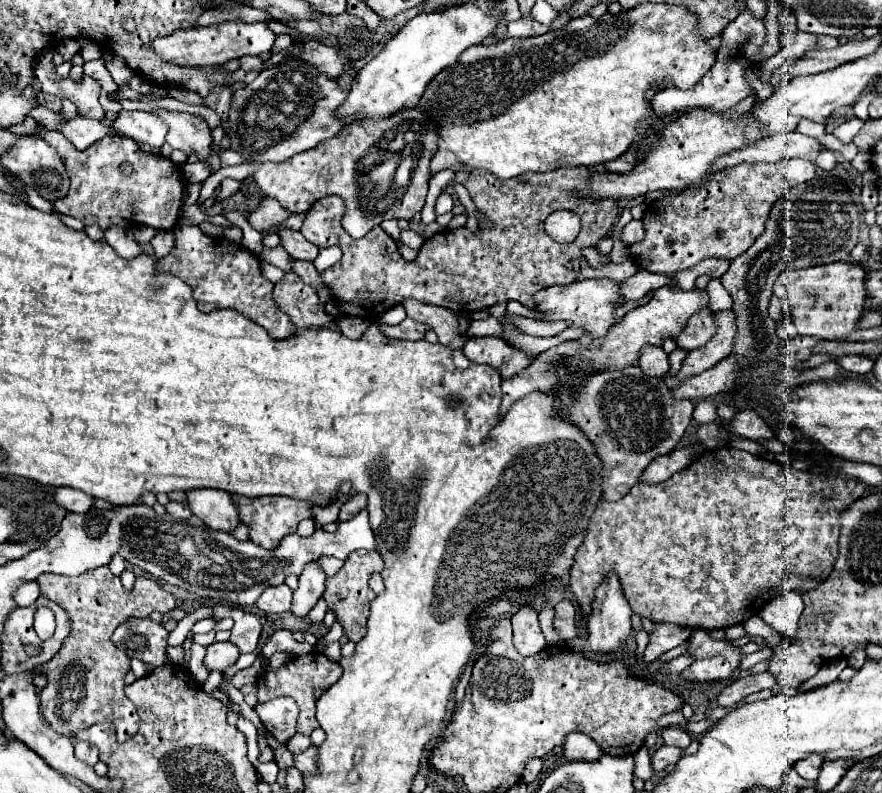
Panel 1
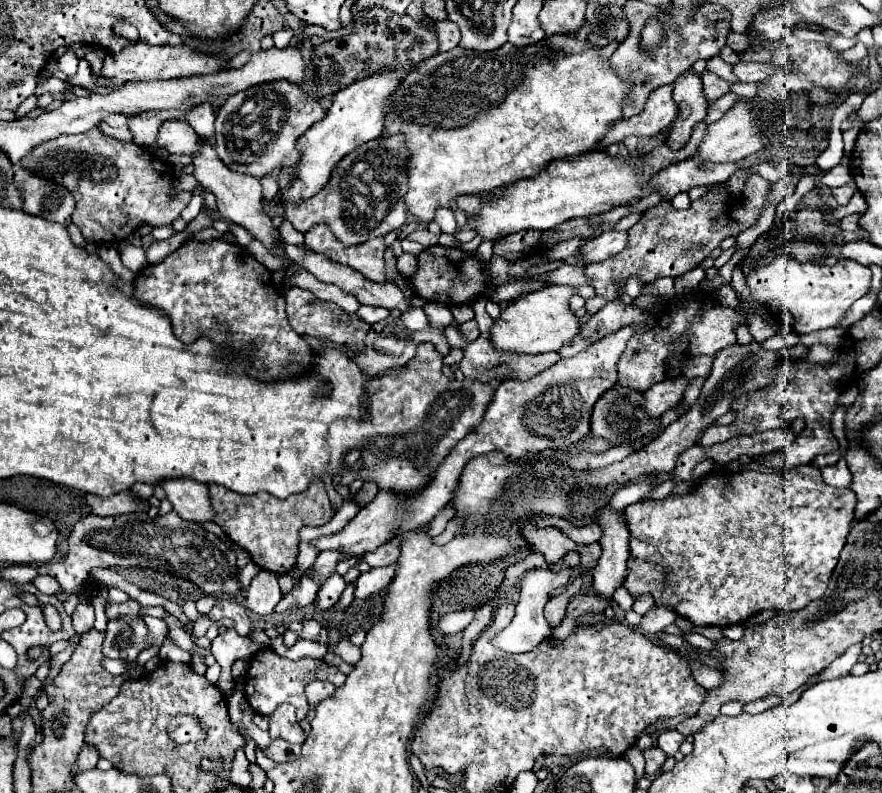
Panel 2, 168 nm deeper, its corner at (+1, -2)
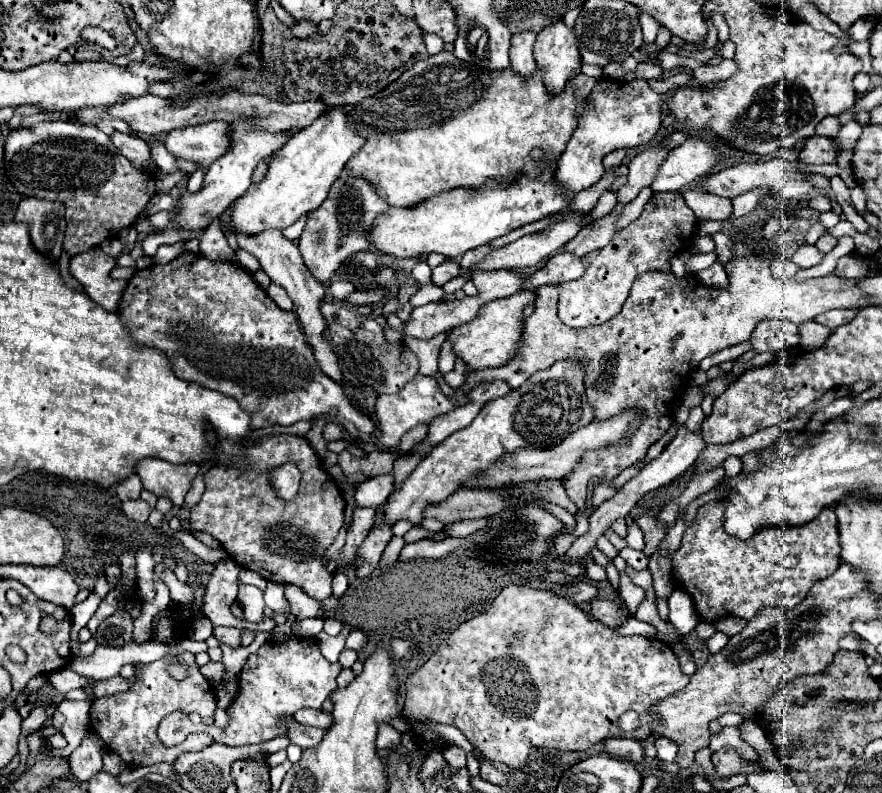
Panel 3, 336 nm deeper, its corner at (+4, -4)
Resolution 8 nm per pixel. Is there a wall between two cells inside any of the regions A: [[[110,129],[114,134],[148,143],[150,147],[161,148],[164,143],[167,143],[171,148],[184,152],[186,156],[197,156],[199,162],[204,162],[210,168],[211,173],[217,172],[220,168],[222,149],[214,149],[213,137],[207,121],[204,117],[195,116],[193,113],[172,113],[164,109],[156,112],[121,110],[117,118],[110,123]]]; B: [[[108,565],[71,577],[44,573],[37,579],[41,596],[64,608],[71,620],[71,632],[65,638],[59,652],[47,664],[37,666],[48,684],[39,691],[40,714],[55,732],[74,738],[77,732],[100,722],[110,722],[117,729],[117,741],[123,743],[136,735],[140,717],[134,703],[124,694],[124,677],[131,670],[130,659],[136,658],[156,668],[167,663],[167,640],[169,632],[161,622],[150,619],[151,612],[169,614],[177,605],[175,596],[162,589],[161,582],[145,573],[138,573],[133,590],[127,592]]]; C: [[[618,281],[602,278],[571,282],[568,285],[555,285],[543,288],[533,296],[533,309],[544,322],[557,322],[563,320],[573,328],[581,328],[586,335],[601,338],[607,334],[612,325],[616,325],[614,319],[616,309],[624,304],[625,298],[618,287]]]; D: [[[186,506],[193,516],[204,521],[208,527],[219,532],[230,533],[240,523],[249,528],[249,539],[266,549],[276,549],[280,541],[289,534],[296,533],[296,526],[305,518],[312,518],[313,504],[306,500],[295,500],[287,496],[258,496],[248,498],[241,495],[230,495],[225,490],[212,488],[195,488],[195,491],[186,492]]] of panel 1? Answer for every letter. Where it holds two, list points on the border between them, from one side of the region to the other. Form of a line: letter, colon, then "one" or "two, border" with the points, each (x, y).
A: two, border (153, 112), (167, 127), (166, 142)
B: two, border (148, 618), (128, 617), (111, 634), (112, 644), (130, 658)
C: one
D: two, border (231, 495), (231, 500), (240, 522)

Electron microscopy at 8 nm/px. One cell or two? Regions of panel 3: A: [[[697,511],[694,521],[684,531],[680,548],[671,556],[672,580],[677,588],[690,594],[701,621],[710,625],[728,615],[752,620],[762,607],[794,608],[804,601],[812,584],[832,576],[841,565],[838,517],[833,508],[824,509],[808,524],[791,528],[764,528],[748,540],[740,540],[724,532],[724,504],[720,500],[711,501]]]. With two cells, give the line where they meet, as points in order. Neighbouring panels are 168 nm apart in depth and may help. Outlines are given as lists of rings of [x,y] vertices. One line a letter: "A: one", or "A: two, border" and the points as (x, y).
A: one

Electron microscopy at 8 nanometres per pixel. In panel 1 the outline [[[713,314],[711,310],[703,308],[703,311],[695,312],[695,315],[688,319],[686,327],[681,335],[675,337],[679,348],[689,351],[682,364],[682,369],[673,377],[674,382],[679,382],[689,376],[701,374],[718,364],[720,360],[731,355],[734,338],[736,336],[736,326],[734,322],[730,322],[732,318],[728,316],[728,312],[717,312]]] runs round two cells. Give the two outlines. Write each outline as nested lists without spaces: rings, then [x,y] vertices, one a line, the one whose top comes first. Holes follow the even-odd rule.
[[[707,307],[703,308],[703,311],[695,312],[695,315],[688,319],[681,335],[678,335],[675,339],[679,348],[691,351],[705,346],[706,343],[711,341],[712,336],[715,336],[715,332],[714,315]]]
[[[728,312],[717,313],[713,314],[716,323],[715,336],[712,336],[711,341],[705,346],[689,351],[682,364],[682,369],[672,379],[674,382],[677,383],[689,376],[701,374],[731,355],[736,326],[734,326],[734,322],[730,322],[732,318],[728,316]]]

